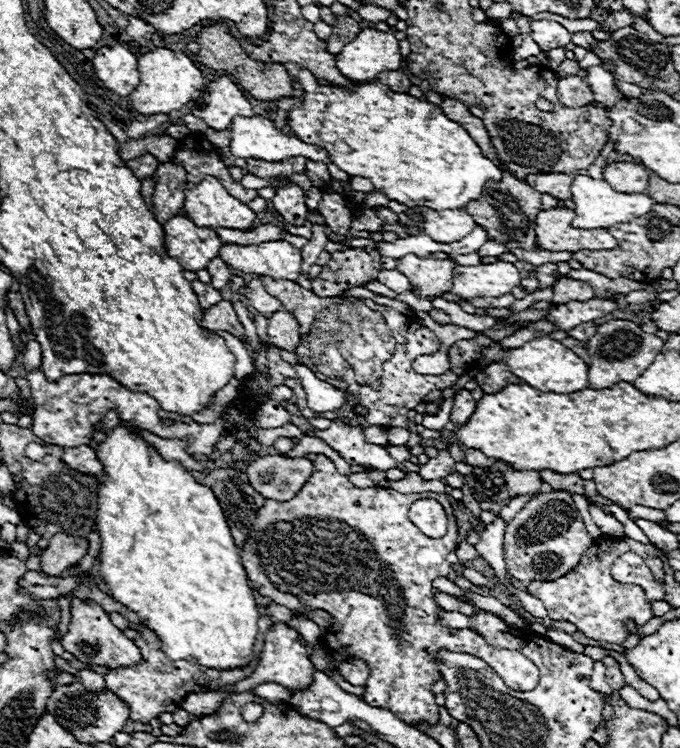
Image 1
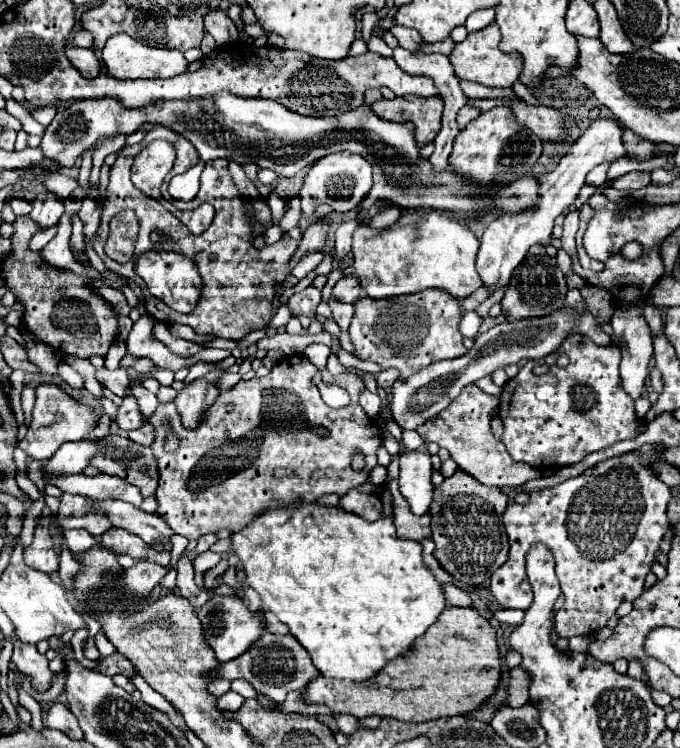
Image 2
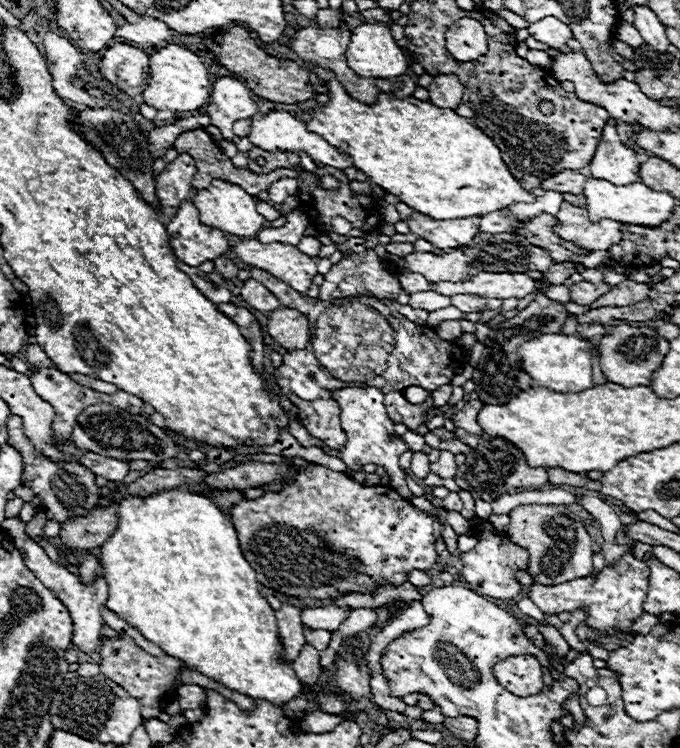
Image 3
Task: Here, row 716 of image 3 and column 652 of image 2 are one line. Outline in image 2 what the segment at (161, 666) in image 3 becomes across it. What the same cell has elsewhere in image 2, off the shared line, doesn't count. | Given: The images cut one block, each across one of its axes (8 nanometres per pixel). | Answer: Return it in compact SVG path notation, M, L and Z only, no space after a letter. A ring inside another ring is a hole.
M624 130L622 142L628 150L628 158L632 160L650 160L658 154L658 144L642 140L638 134L634 134L632 130Z

